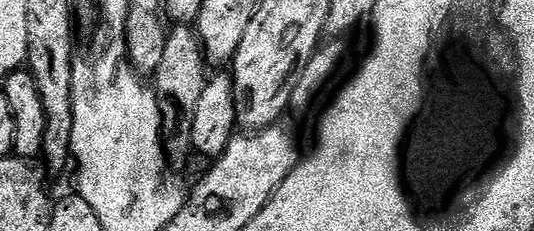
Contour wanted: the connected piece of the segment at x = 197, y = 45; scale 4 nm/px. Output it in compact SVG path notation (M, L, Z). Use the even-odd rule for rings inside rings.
M173 27L167 33L162 63L154 73L154 89L160 106L161 134L165 153L173 165L184 163L188 154L191 155L194 114L208 81L206 68L208 64L199 35L191 27Z

